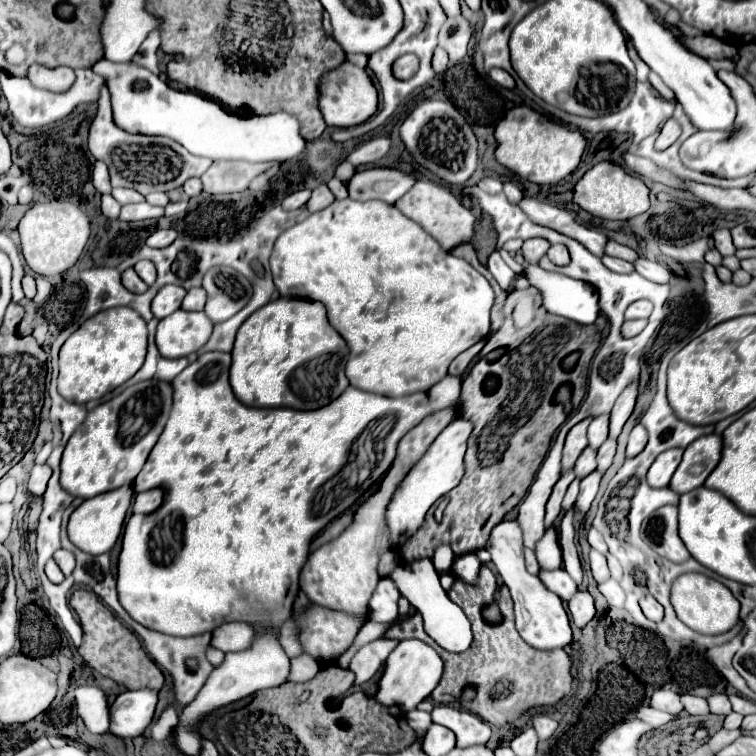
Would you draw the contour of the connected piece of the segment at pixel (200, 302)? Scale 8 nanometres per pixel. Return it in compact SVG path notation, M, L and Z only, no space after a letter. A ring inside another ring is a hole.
M190 288L182 300L182 310L204 310L204 304L206 304L206 290Z

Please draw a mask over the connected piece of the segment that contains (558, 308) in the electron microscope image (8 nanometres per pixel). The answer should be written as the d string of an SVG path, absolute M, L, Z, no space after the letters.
M538 264L528 266L524 276L534 288L542 292L544 308L552 314L564 316L578 324L594 324L598 318L598 294L596 290L580 280L566 278L558 272L542 270Z

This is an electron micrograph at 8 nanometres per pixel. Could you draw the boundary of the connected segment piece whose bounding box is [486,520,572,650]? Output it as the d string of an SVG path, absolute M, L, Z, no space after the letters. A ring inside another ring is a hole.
M504 520L500 522L488 540L486 550L492 556L492 562L496 564L504 584L510 588L512 600L514 600L514 612L516 612L516 630L528 642L532 648L538 650L554 650L564 648L572 642L572 630L568 624L568 614L562 606L562 600L550 592L538 576L532 576L524 566L524 542L522 542L522 528L516 520Z

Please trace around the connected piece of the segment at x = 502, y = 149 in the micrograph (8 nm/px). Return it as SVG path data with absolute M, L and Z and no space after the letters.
M516 106L508 110L504 118L496 124L494 138L498 142L496 160L520 178L536 184L556 184L566 178L570 172L576 170L586 148L586 138L578 130L556 124L528 106Z

